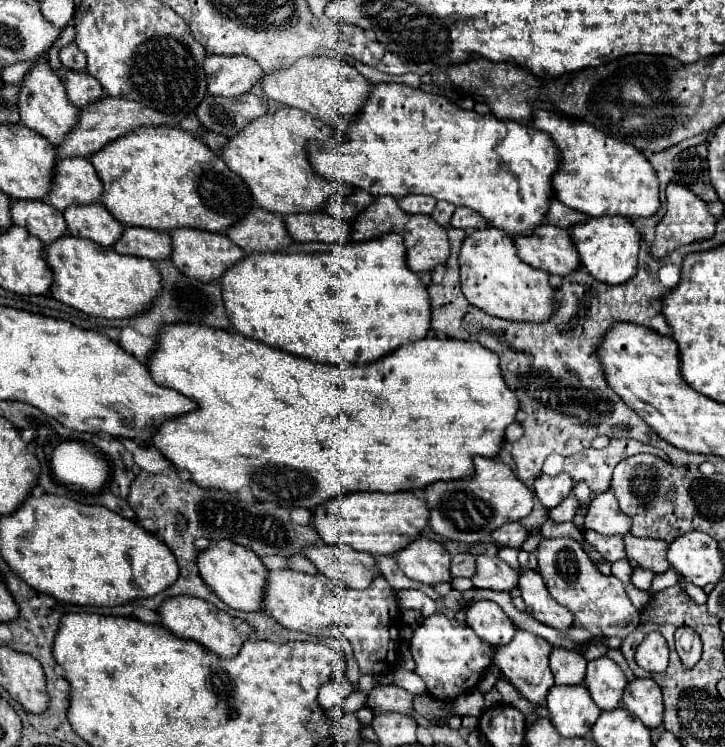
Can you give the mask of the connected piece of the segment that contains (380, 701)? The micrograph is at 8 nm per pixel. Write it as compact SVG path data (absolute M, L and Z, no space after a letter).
M377 686L371 690L367 696L367 706L373 712L403 712L403 714L413 714L413 694L399 686Z

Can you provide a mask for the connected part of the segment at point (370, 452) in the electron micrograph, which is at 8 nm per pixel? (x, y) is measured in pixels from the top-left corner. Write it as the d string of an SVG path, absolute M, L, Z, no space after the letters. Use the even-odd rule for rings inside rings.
M169 324L161 328L161 336L157 340L157 350L151 354L147 362L151 376L157 384L173 388L193 400L197 400L197 412L179 416L175 420L163 422L157 434L151 438L151 444L161 450L161 454L177 468L187 470L191 480L203 488L219 488L227 492L239 492L241 488L249 488L261 502L277 502L283 508L317 508L325 500L341 498L351 492L403 492L403 490L423 490L433 482L439 480L463 480L475 474L473 458L497 458L501 444L505 442L505 428L513 424L519 412L517 396L507 388L501 368L499 356L477 342L463 342L463 340L441 340L441 338L423 338L401 346L399 350L383 356L371 364L319 364L307 358L293 356L289 352L271 348L257 340L245 338L241 334L223 332L207 326L197 324Z

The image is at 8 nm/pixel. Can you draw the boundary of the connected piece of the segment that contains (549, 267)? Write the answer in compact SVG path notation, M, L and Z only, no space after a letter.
M543 224L541 232L533 236L517 236L515 246L523 262L547 274L567 276L581 266L571 232L559 226Z

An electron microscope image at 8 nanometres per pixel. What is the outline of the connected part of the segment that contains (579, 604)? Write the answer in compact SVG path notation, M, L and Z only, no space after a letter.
M567 536L541 538L535 556L539 562L539 574L543 576L549 594L573 612L575 628L589 630L595 638L625 638L637 628L639 610L627 598L623 582L615 576L603 576L577 540Z

